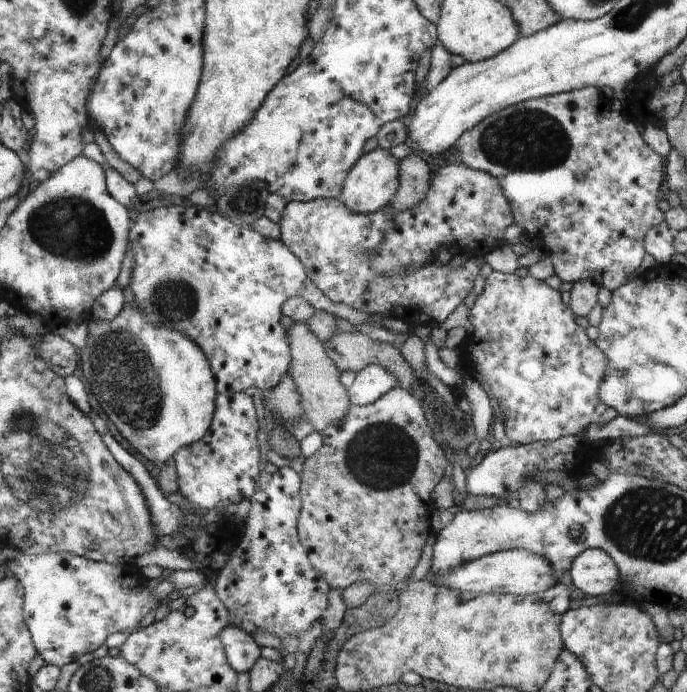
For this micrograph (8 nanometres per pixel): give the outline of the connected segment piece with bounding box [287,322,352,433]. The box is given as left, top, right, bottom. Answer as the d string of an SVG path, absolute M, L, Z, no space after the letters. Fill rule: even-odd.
M294 323L289 332L293 350L293 367L288 376L292 376L301 394L301 404L305 408L305 417L313 428L321 433L330 424L340 423L346 418L352 402L348 390L341 383L341 372L329 356L328 350L306 323Z

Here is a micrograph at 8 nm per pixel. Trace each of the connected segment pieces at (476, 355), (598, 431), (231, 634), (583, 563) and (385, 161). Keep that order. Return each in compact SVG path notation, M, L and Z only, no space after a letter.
M494 270L489 271L484 284L482 293L477 296L474 305L470 309L469 318L469 331L464 340L458 346L455 347L456 358L459 358L459 369L463 373L468 373L470 376L474 376L478 379L478 382L482 384L485 391L492 394L499 403L499 411L505 414L506 420L504 421L504 428L507 442L512 442L517 445L553 441L560 437L568 436L568 434L580 433L580 430L584 430L588 426L588 422L592 420L592 414L594 414L594 408L598 404L598 388L601 388L601 383L605 380L605 374L607 371L607 357L596 344L592 344L586 334L584 334L584 328L580 328L576 322L574 322L574 314L568 306L562 304L560 300L560 294L558 290L550 288L543 280L528 275L525 278L518 276L516 273L502 273Z
M618 415L609 422L602 422L600 426L596 426L596 424L600 424L600 422L590 424L586 432L586 435L594 440L606 438L607 441L610 441L616 438L639 437L653 432L653 429L646 422L640 423L624 415Z
M228 625L222 631L222 640L229 664L237 673L249 673L256 660L261 657L261 647L256 644L252 635Z
M586 549L574 559L569 570L574 586L587 596L608 594L618 580L616 562L602 549Z
M376 148L362 155L356 166L349 172L345 180L345 190L342 191L339 199L354 212L362 214L372 214L380 210L382 206L386 206L388 200L393 200L393 196L397 194L396 190L400 190L398 188L398 164L390 156L392 154L384 148Z

